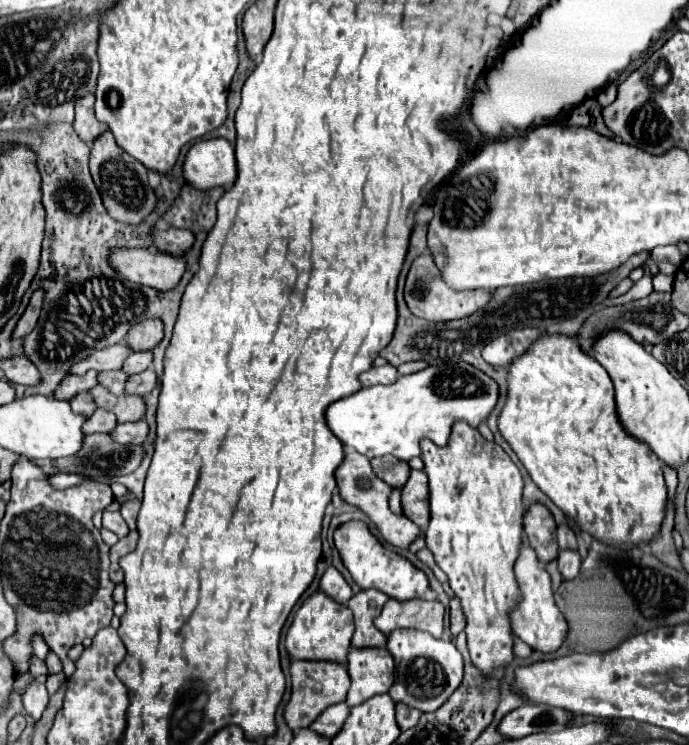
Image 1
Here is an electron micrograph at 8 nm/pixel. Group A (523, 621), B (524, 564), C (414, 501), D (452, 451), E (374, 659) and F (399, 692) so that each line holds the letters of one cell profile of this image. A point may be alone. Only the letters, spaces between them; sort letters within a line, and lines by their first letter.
A B
C
D
E
F

